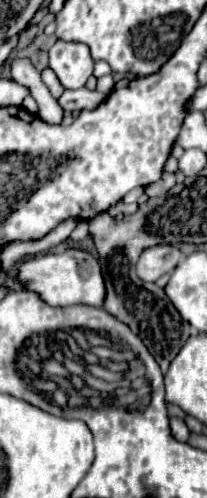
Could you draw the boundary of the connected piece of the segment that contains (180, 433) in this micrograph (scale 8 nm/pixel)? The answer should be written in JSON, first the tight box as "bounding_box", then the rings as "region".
{"bounding_box":[170,418,190,442],"region":[[[170,418],[170,430],[172,430],[172,436],[176,440],[180,440],[180,442],[186,442],[188,440],[190,430],[186,428],[186,424],[180,418]]]}

